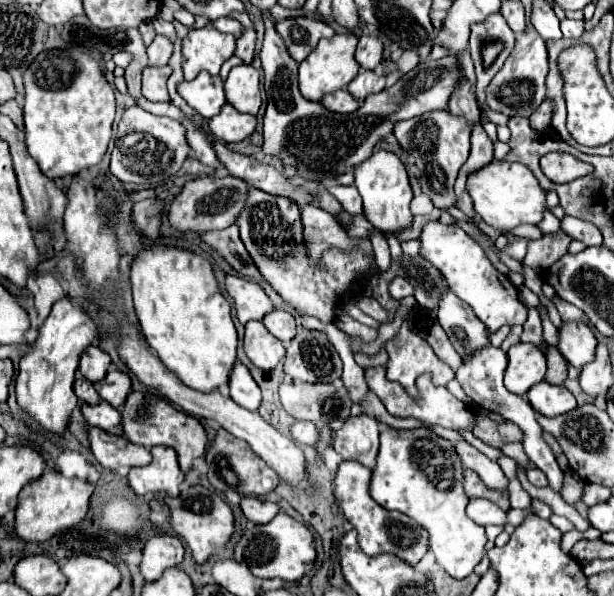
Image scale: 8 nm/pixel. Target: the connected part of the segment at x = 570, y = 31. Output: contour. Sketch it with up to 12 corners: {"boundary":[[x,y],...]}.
{"boundary":[[563,19],[563,37],[579,39],[585,19]]}

